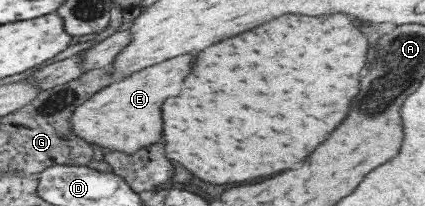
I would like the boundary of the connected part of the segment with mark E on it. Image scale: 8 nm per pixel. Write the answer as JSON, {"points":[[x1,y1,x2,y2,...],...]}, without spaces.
{"points":[[186,53,172,57,148,69,142,68,121,80,116,80,92,94,70,115,71,131,89,144,99,145,117,152,132,154,140,147,156,143,162,129,160,105,166,97,174,97,182,91,182,79,192,69,194,55]]}

